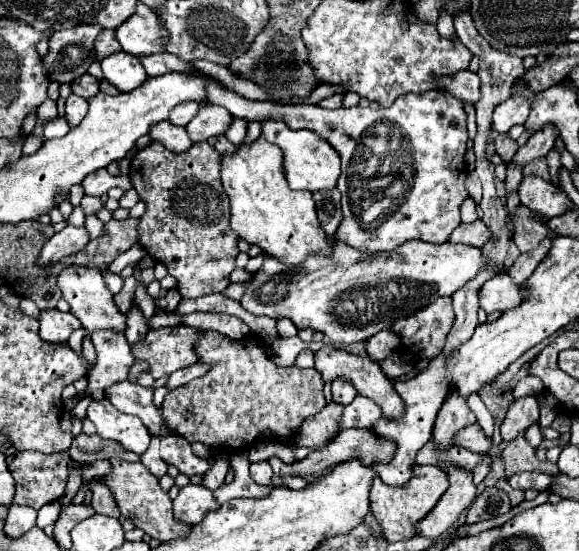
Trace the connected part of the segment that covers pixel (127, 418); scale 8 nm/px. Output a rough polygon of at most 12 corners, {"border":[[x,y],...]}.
{"border":[[107,399],[91,401],[97,435],[141,455],[151,435],[141,419]]}

